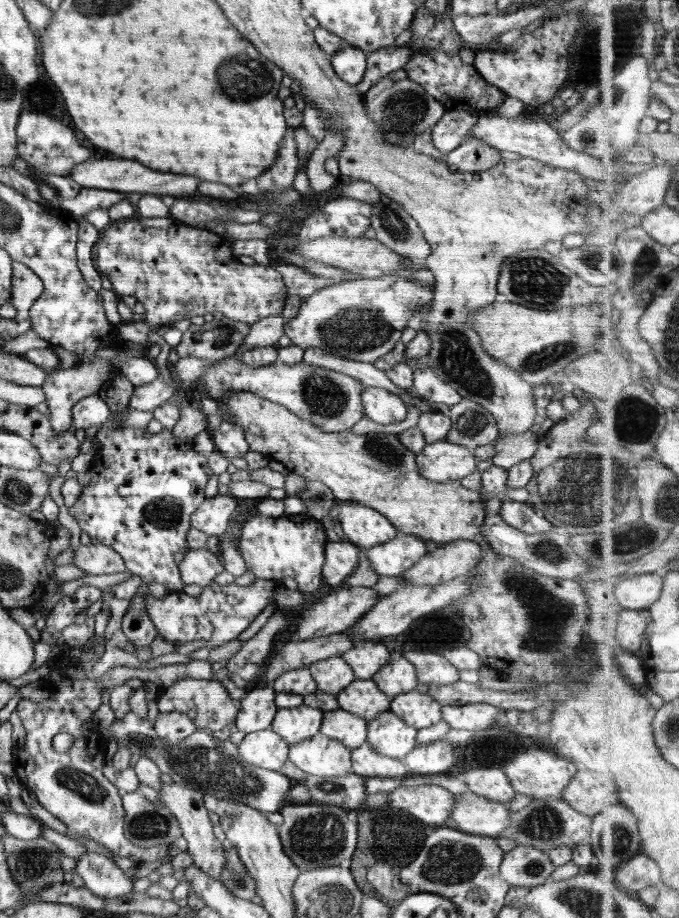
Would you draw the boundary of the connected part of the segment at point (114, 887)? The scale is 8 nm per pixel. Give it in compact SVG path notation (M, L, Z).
M87 852L76 860L74 874L84 880L84 886L102 898L132 896L133 880L124 875L112 859L98 853Z

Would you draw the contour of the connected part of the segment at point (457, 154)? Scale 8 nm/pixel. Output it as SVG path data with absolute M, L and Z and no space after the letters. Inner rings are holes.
M470 137L462 141L456 150L448 152L444 162L453 173L479 173L501 162L500 150L490 147L480 139Z

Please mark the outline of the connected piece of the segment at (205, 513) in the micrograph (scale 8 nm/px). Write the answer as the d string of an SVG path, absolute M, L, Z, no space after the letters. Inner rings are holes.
M230 495L214 496L205 499L202 505L192 514L191 527L204 532L207 537L224 536L230 526L230 518L236 510L237 500Z

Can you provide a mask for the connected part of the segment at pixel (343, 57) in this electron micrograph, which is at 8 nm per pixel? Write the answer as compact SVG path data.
M343 45L330 63L335 74L350 86L357 86L364 79L367 70L367 54L357 47Z

